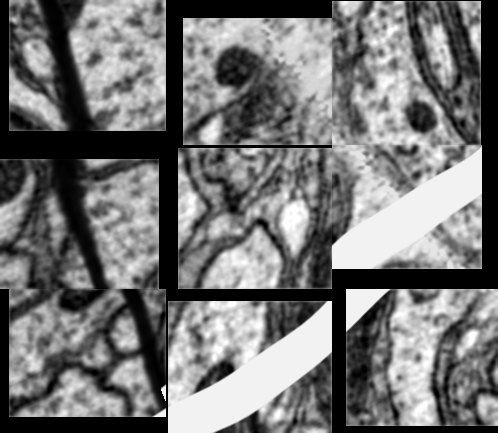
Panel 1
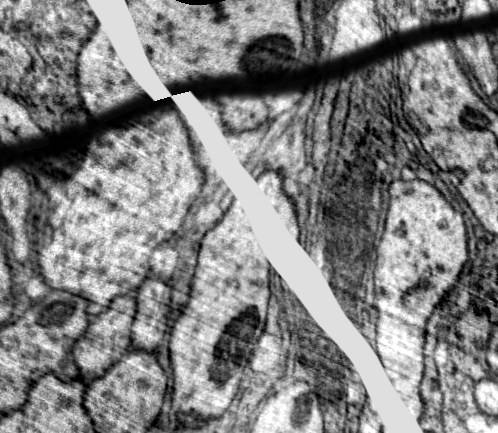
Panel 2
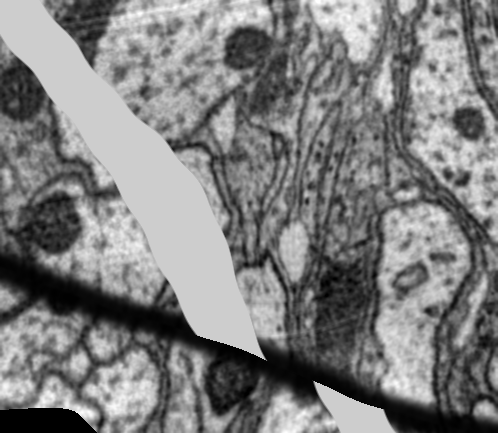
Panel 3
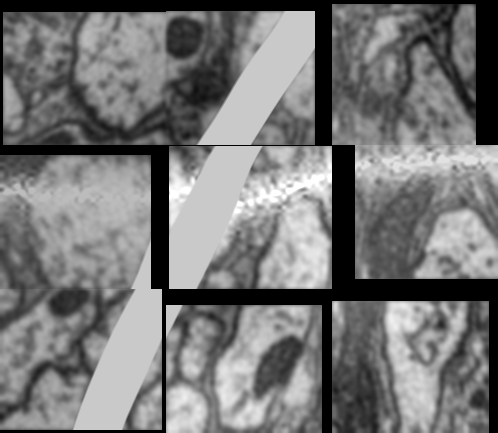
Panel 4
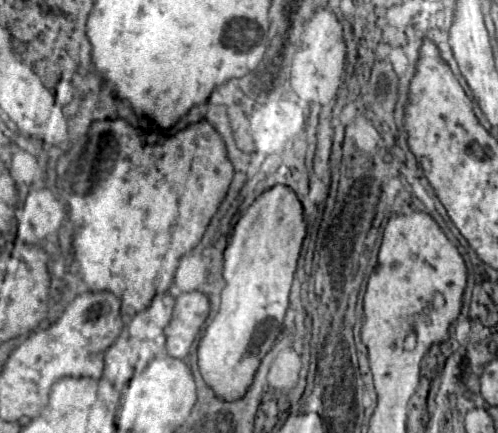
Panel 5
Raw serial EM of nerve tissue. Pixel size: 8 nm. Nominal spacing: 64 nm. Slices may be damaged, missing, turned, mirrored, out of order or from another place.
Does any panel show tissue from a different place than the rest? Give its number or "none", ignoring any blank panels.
none

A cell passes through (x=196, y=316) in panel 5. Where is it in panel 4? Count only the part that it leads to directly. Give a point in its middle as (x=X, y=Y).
(x=194, y=357)

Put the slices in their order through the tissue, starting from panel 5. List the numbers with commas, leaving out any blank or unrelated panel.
5, 4, 2, 1, 3

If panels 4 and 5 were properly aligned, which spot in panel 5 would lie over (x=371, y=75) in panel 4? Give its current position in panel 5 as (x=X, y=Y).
(x=379, y=60)

